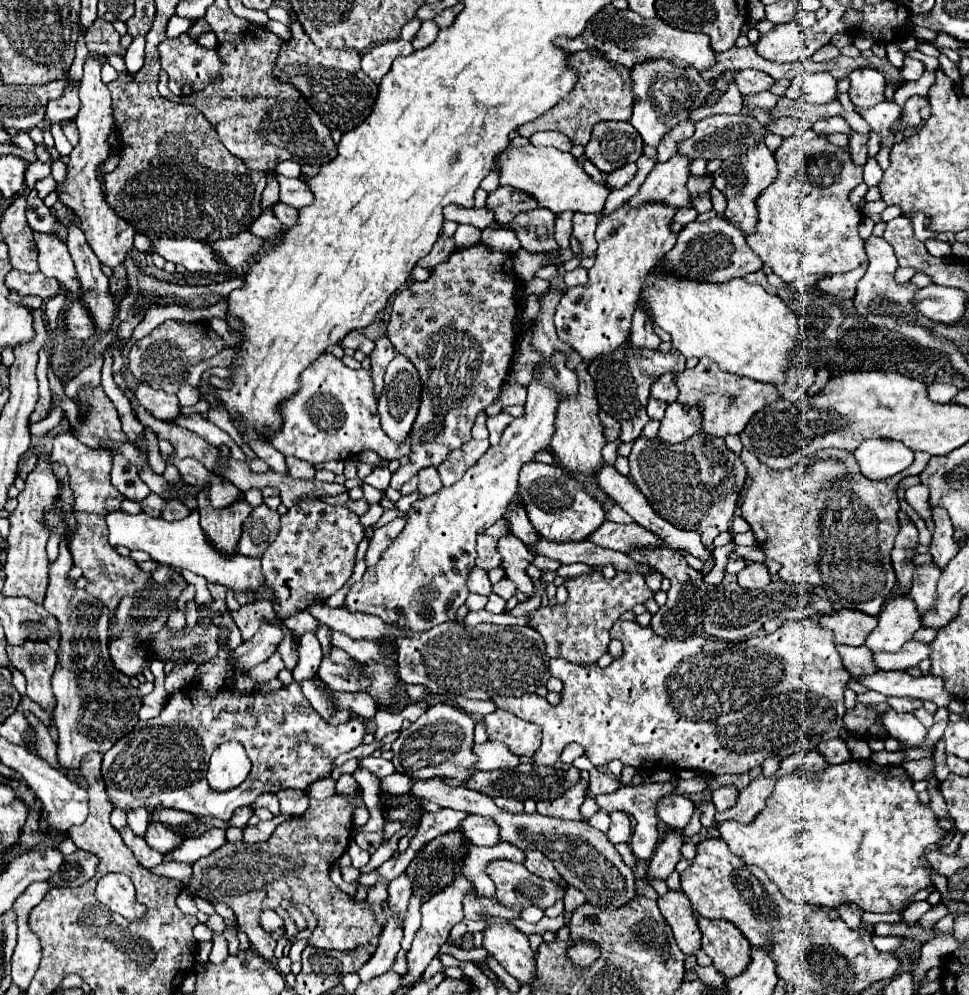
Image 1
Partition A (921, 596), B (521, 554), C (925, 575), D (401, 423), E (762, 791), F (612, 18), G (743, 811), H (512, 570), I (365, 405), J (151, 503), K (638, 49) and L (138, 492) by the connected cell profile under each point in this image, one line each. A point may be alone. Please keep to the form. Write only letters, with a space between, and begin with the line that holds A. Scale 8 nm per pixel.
A C
B H
D
E G
F K
I
J
L

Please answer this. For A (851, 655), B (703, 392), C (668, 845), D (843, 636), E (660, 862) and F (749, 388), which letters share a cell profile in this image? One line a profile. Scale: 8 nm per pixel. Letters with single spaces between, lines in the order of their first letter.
A
B F
C E
D

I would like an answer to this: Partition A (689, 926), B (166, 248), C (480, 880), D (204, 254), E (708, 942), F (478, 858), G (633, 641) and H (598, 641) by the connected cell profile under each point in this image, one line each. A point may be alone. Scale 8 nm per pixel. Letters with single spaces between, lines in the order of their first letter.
A
B D
C F
E
G
H

